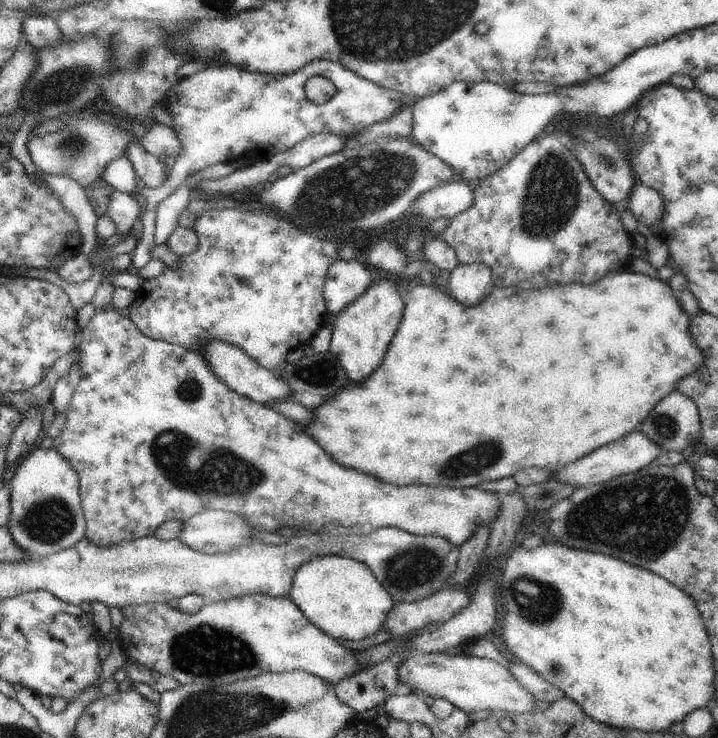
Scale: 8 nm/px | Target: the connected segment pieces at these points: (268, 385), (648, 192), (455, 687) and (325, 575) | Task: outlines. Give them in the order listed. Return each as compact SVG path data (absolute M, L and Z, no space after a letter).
M221 341L207 343L204 351L198 351L208 362L208 366L213 370L217 378L224 382L231 390L238 394L243 394L260 404L266 405L278 400L286 400L292 396L292 390L286 380L274 378L272 371L260 366L255 360L252 360L238 346L228 345Z
M639 180L632 188L630 198L625 200L625 205L634 214L636 220L646 226L662 224L664 216L664 198L653 188L648 188Z
M453 652L412 654L398 664L398 676L398 684L408 687L412 694L445 699L466 712L506 710L524 714L536 708L536 698L509 669L492 659Z
M338 555L318 556L300 566L288 598L320 630L332 638L354 642L382 630L387 614L396 604L366 564Z

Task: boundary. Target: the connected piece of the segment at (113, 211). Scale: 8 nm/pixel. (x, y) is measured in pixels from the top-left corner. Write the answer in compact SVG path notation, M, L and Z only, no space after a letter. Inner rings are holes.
M114 190L110 196L107 215L112 219L118 229L118 232L128 232L134 226L134 222L140 217L143 210L143 204L136 193Z

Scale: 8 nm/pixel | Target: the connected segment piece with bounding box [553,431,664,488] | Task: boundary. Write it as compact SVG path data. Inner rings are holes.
M632 431L630 434L618 438L618 440L606 444L606 446L597 448L594 452L588 454L588 456L583 456L580 460L568 464L568 466L558 467L558 474L553 479L562 482L562 484L570 484L574 488L578 488L578 486L581 486L581 488L591 487L602 482L608 482L622 475L638 472L654 463L654 460L662 452L664 450L654 440L650 440L644 432Z

